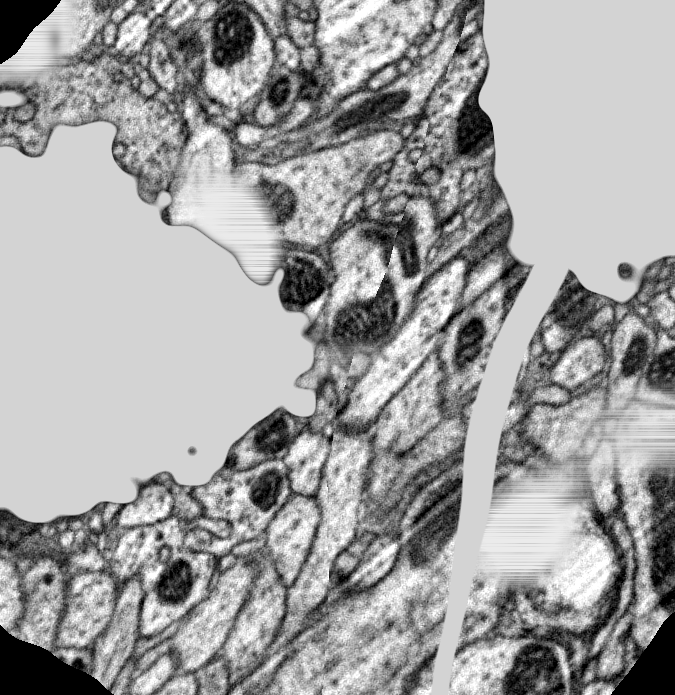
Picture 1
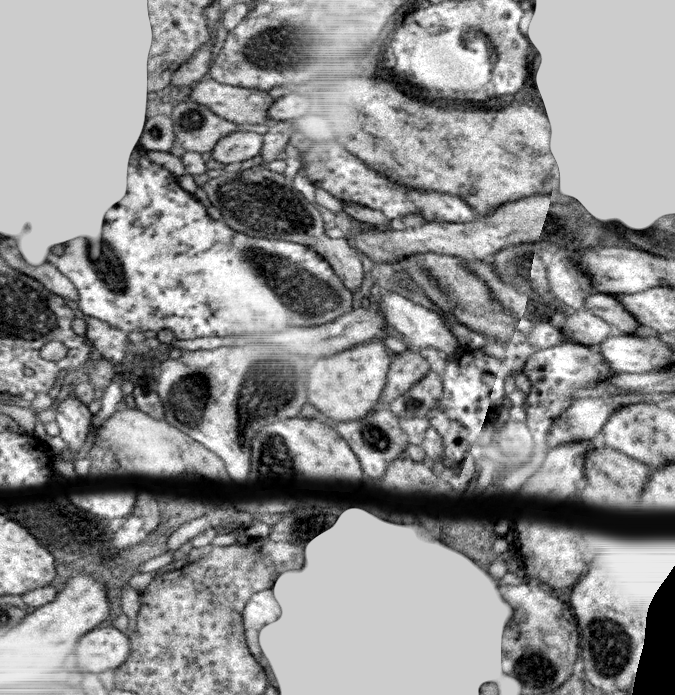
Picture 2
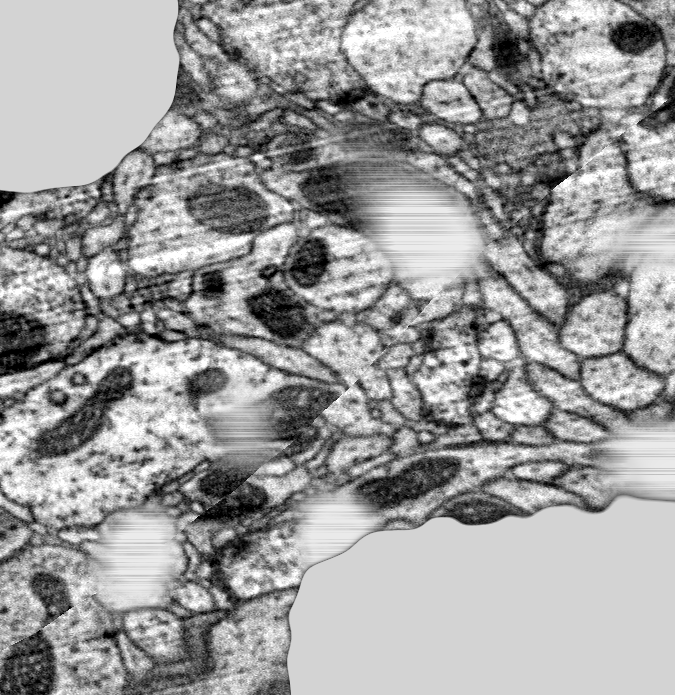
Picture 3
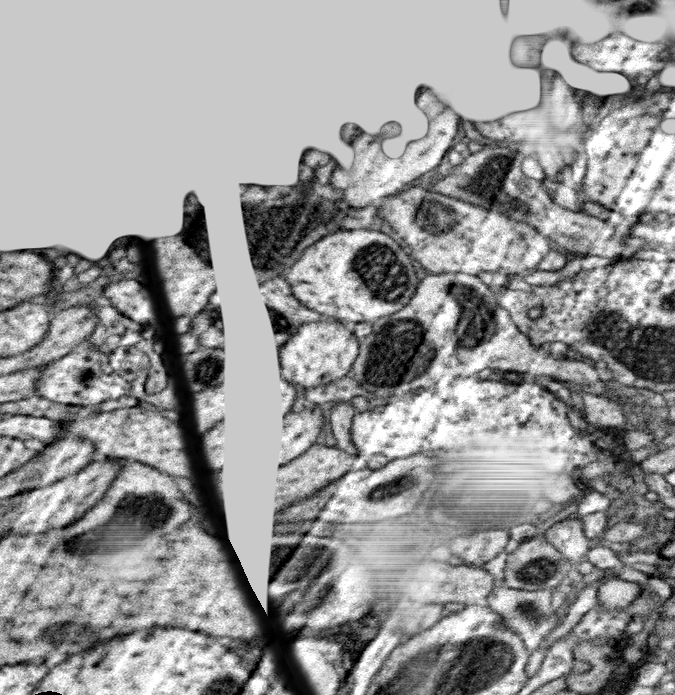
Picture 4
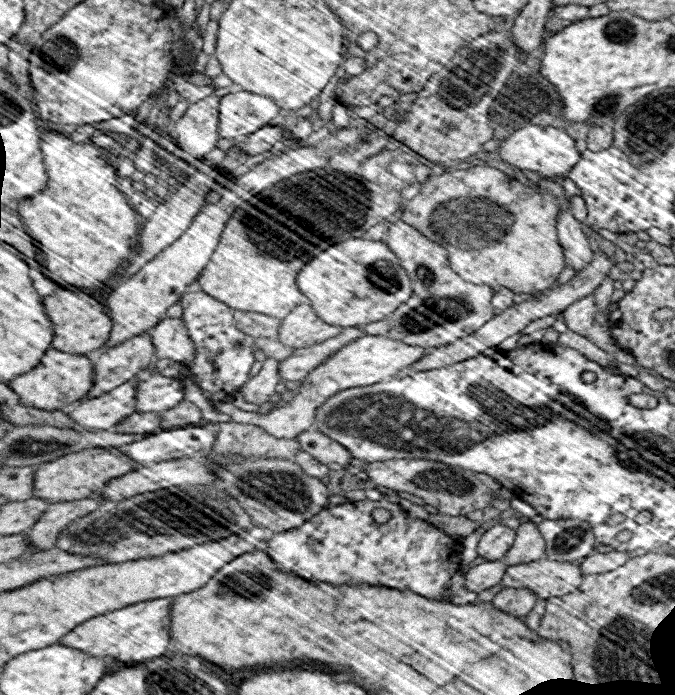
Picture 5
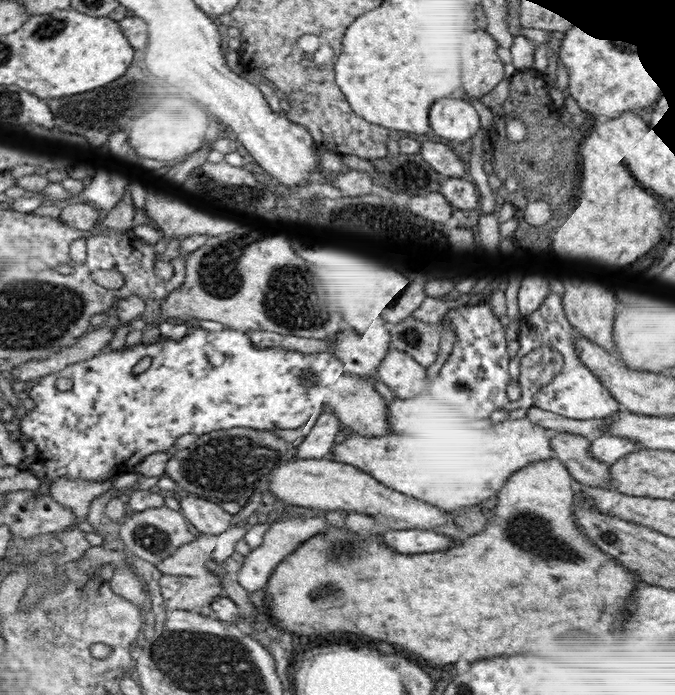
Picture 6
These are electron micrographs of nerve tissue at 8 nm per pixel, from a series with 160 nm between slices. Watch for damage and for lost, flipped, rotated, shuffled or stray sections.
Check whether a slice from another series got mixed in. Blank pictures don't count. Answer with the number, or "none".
none

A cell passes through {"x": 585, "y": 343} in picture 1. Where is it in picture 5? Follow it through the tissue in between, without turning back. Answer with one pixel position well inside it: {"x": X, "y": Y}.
{"x": 494, "y": 544}

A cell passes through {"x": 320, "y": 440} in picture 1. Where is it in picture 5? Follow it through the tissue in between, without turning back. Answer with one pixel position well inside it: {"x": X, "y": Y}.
{"x": 299, "y": 364}

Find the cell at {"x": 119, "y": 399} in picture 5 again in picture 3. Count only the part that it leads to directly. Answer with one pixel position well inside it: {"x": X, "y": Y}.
{"x": 567, "y": 427}

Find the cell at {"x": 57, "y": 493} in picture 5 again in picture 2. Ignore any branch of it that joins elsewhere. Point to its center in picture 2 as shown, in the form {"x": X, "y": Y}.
{"x": 667, "y": 309}

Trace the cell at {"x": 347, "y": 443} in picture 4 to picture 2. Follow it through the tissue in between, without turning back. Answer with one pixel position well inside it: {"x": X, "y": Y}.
{"x": 259, "y": 202}

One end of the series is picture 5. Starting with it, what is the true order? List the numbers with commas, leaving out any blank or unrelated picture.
5, 3, 2, 6, 4, 1

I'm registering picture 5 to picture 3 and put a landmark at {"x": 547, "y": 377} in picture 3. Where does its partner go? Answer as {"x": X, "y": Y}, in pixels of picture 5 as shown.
{"x": 112, "y": 365}

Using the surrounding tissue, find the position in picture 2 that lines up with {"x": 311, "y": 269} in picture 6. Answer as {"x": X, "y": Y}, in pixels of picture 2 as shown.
{"x": 280, "y": 416}

